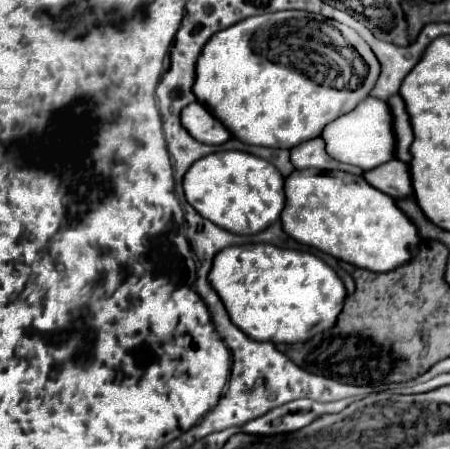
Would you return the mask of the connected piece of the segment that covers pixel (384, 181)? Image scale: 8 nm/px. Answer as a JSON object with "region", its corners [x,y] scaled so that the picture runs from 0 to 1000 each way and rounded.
{"region":[[[869,354],[869,359],[851,363],[847,372],[807,381],[807,399],[824,416],[851,425],[856,434],[864,434],[873,443],[891,443],[891,439],[904,439],[918,430],[909,367],[887,354]]]}

